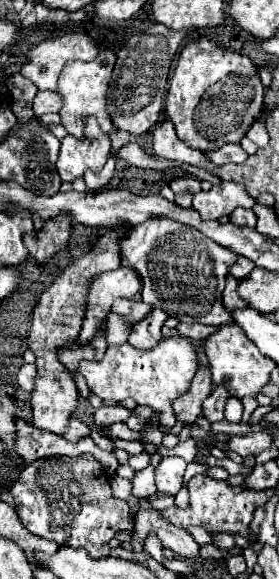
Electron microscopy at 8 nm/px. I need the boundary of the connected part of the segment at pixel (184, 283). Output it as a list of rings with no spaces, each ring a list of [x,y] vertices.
[[[165,217],[135,225],[129,237],[121,241],[121,263],[139,273],[143,281],[143,301],[153,307],[161,307],[167,315],[177,317],[183,323],[215,327],[233,323],[231,313],[227,313],[221,303],[221,293],[229,265],[235,263],[235,259],[237,255],[233,251],[217,245],[201,231]]]

